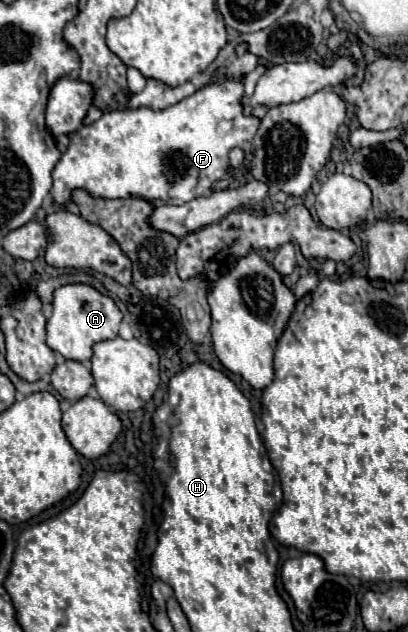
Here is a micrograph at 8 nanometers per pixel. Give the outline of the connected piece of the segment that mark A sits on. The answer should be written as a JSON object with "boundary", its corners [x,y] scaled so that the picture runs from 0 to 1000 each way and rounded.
{"boundary":[[[159,449],[130,462],[130,494],[115,506],[115,547],[130,557],[145,557],[164,570],[213,573],[228,560],[228,541],[272,538],[292,525],[297,491],[287,481],[233,459],[218,449]]]}

